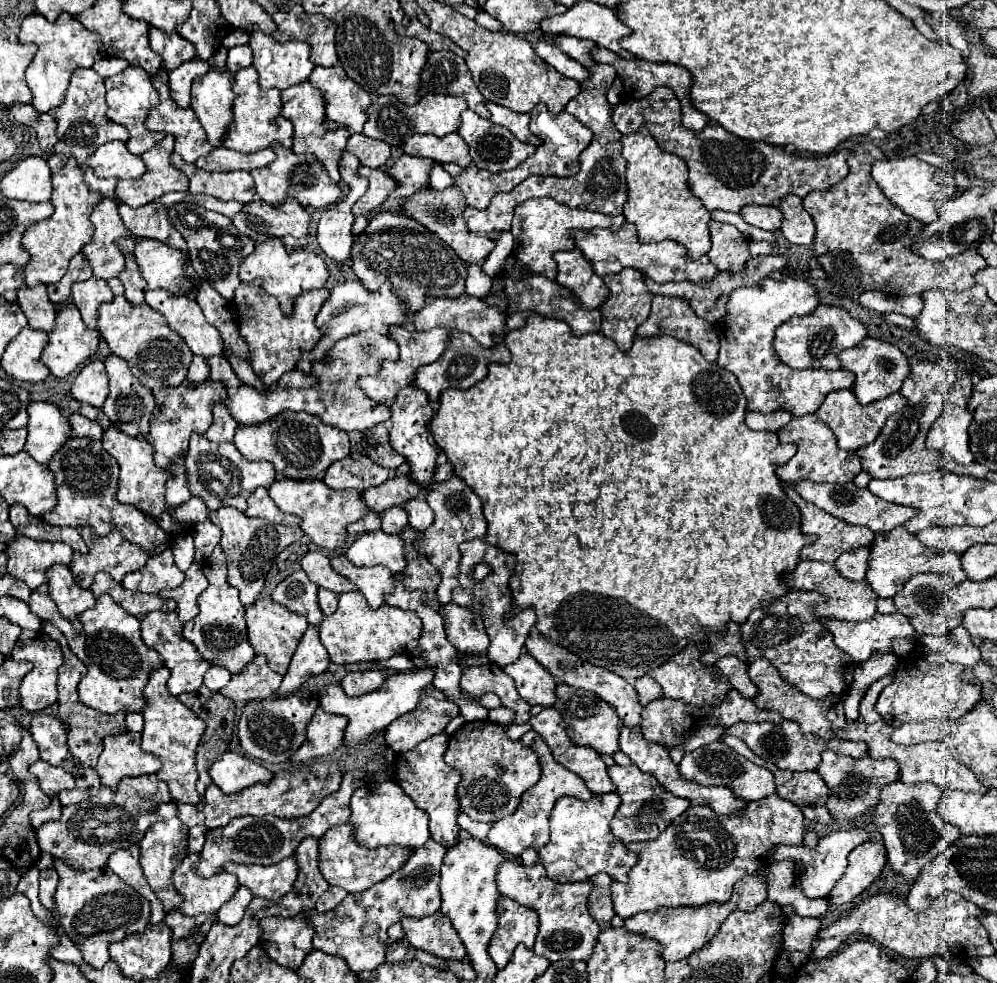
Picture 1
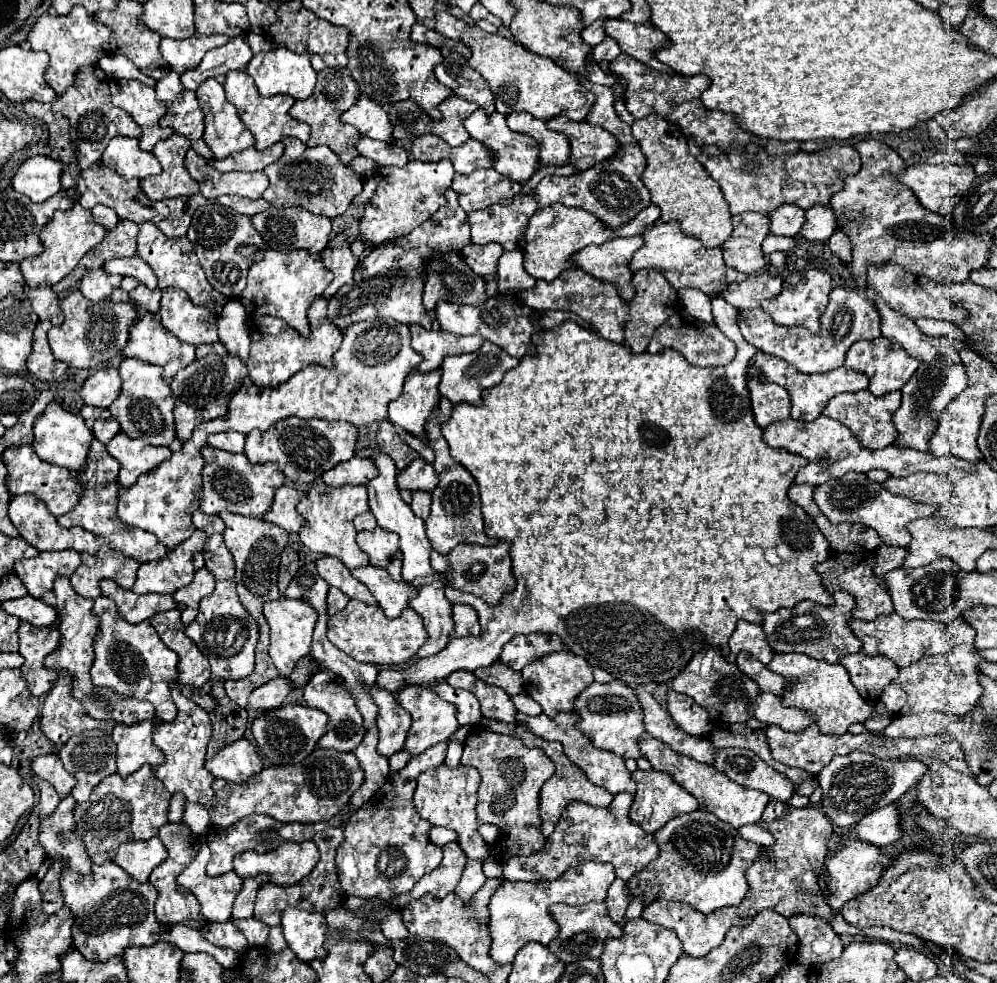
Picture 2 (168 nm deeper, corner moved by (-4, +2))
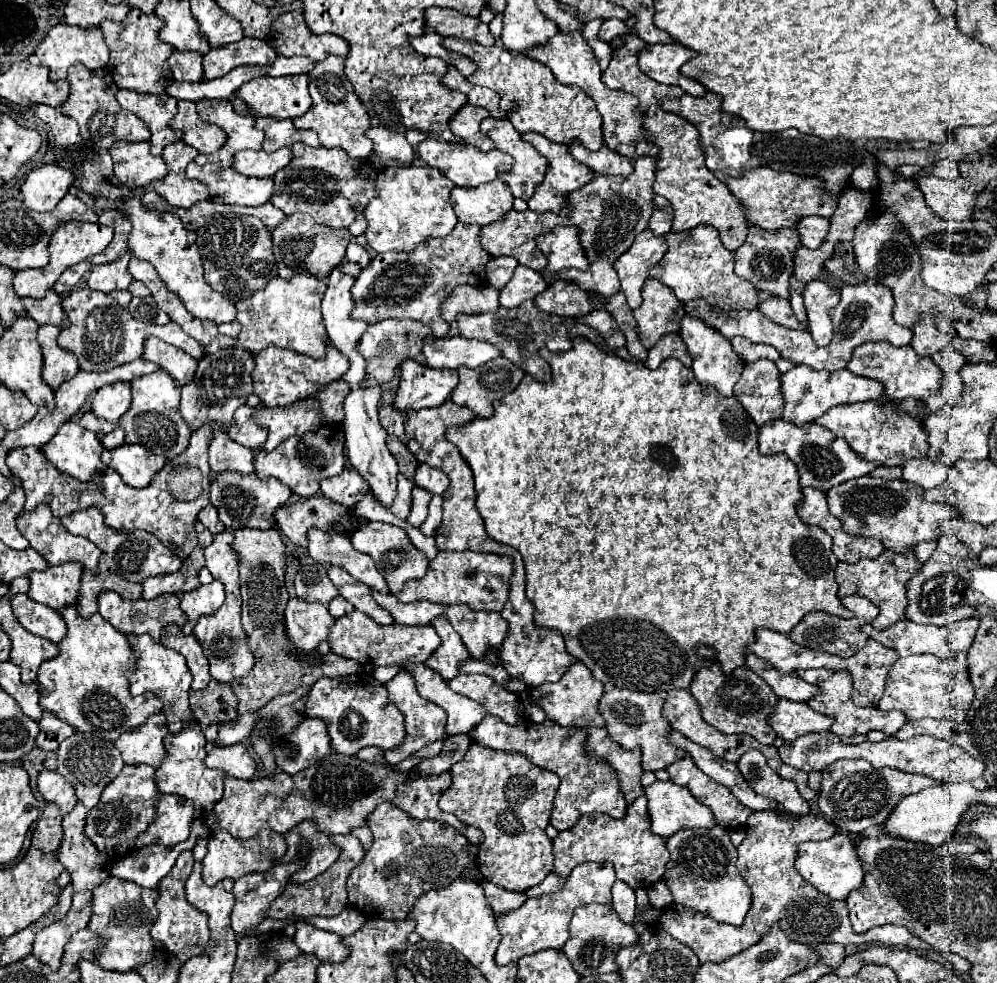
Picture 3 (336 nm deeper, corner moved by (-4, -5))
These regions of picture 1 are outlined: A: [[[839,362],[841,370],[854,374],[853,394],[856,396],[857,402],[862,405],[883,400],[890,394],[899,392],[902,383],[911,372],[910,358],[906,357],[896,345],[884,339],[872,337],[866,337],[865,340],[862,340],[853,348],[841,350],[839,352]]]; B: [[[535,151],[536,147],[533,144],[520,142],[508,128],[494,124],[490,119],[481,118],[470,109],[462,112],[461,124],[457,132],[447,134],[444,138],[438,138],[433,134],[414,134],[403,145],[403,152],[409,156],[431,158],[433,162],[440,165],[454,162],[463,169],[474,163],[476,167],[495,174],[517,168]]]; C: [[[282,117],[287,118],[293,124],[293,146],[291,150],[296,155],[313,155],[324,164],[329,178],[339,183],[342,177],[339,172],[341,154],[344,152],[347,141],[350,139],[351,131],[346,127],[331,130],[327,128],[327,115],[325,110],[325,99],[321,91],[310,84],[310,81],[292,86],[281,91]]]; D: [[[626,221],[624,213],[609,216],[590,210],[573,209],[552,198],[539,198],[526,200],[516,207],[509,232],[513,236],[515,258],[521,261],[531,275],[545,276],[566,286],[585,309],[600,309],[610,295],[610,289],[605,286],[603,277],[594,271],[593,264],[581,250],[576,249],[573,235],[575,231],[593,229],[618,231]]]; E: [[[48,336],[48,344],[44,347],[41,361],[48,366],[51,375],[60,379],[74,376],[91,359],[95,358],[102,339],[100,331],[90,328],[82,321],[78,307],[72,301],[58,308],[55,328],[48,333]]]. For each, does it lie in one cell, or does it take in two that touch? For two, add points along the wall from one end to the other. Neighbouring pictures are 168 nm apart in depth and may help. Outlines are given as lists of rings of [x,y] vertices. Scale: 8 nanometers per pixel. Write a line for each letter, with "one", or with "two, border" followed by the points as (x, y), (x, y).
A: one
B: two, border (456, 133), (468, 146), (468, 153), (473, 162)
C: one
D: two, border (575, 249), (558, 250), (553, 254), (552, 257), (556, 262), (555, 279)
E: one

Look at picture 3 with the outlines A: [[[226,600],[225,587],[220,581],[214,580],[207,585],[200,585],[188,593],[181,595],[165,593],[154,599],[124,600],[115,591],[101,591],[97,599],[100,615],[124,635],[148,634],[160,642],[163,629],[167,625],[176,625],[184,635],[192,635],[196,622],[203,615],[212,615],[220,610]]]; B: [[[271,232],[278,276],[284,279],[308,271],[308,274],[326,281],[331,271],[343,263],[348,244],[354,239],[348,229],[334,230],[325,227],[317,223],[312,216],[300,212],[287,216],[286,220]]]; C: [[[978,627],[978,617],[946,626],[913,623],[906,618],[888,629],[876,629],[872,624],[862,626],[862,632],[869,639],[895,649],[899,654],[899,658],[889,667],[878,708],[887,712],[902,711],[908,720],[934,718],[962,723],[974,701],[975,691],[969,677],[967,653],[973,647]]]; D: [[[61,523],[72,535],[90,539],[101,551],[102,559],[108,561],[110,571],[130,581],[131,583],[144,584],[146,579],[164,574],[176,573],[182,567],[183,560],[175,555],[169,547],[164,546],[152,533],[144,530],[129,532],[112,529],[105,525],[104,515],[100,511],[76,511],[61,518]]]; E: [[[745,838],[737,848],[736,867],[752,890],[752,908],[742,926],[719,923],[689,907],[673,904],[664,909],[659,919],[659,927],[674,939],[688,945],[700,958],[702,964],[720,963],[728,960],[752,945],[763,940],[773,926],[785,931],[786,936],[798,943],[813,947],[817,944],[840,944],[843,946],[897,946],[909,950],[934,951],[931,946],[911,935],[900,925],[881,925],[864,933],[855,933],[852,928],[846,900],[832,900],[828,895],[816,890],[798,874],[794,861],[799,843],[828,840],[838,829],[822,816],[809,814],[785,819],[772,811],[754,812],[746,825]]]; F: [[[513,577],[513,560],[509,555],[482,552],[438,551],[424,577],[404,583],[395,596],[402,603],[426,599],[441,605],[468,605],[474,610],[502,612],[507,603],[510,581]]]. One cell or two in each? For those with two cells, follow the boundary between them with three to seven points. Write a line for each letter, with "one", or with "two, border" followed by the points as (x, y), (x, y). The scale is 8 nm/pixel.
A: two, border (180, 595), (179, 608), (186, 618), (186, 622), (181, 628)
B: one
C: two, border (966, 654), (959, 653), (952, 658), (941, 659), (930, 653), (915, 653), (899, 658)
D: one
E: one
F: one

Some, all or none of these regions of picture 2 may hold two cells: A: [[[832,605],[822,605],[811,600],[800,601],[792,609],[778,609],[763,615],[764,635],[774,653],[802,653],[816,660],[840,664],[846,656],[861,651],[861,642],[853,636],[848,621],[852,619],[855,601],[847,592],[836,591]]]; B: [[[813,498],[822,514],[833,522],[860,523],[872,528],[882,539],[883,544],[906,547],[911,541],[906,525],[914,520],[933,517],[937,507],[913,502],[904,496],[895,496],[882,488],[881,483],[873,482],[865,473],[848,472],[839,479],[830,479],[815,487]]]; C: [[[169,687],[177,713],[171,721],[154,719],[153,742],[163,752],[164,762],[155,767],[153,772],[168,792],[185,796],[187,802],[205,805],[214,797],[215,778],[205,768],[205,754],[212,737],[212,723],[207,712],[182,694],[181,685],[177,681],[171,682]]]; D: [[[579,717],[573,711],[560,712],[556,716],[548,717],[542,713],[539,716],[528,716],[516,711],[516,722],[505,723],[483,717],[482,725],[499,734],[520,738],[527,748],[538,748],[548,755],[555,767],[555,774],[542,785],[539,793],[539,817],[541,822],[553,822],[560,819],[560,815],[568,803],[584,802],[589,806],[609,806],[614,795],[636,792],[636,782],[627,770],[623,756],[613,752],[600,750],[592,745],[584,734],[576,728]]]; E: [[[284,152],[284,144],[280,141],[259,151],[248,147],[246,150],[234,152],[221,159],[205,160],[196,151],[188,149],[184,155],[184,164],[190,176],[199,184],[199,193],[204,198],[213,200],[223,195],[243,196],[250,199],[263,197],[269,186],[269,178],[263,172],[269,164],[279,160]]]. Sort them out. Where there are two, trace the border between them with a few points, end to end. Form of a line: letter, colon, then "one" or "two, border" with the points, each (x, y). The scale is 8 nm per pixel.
A: one
B: one
C: one
D: two, border (516, 722), (523, 723), (540, 737), (556, 740), (563, 753), (593, 783), (613, 795)
E: two, border (210, 161), (209, 163), (215, 169), (222, 172), (233, 170), (262, 171)

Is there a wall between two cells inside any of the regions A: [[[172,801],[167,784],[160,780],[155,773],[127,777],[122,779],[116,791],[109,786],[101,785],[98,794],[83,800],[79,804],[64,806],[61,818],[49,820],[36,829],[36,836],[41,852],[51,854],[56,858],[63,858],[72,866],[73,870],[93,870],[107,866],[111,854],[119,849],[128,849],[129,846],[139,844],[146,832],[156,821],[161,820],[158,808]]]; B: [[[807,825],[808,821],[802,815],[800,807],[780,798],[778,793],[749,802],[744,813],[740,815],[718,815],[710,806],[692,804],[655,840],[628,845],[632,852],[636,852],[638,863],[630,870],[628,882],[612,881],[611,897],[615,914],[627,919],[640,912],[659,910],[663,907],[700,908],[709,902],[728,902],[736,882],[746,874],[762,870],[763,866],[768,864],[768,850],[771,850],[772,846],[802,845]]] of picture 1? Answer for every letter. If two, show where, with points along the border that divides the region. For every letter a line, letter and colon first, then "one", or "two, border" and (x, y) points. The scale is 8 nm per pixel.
A: one
B: one

